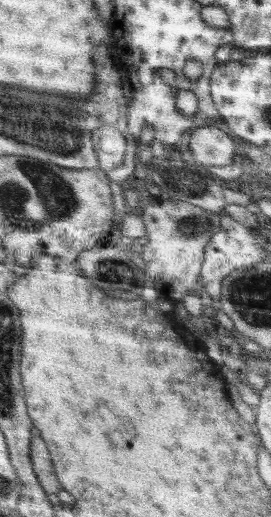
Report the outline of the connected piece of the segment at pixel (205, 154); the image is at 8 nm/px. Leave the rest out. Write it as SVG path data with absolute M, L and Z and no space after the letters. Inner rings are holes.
M205 125L193 130L189 148L193 161L206 167L224 167L232 163L235 149L240 147L236 143L224 131Z

